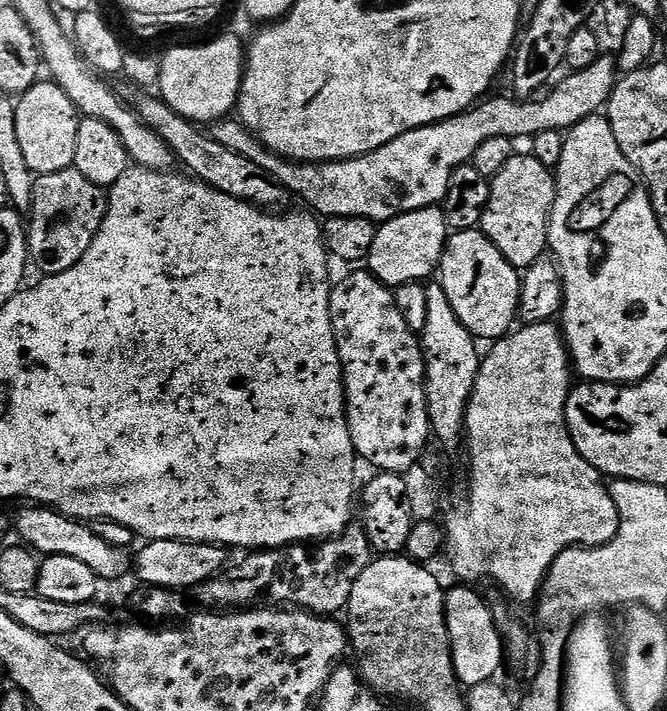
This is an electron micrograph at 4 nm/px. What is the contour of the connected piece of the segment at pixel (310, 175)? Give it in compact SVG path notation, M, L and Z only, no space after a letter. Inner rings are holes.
M602 54L592 66L568 74L560 85L552 88L550 98L545 98L543 102L535 99L531 102L517 98L507 100L504 96L497 100L488 98L449 120L410 130L370 154L321 164L302 164L298 160L287 160L277 152L271 152L236 118L215 120L213 124L207 125L206 131L214 138L214 142L222 142L226 150L234 150L234 154L250 158L250 162L262 166L266 174L278 178L288 193L295 199L297 196L302 203L309 204L304 206L313 213L324 218L357 216L383 222L402 214L410 214L410 210L443 205L454 170L469 163L482 142L499 136L519 142L523 136L531 138L542 134L542 130L564 132L578 122L597 115L612 96L617 79L617 61L613 57L611 60L608 54Z

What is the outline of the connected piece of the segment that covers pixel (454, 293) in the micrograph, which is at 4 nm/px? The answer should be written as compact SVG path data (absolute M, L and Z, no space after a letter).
M453 231L449 235L440 259L438 282L446 298L450 298L450 306L454 306L454 314L458 314L462 326L481 341L501 340L517 327L521 279L521 273L483 231Z

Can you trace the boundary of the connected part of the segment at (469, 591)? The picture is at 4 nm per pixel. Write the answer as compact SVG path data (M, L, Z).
M456 586L460 588L447 589L444 598L444 617L446 618L446 626L448 627L448 641L452 647L452 665L456 671L456 679L460 681L465 689L472 689L478 686L479 683L495 681L497 679L496 671L506 664L504 655L504 640L498 634L498 630L494 626L494 618L489 601L484 601L478 593L475 592L475 587L472 586Z

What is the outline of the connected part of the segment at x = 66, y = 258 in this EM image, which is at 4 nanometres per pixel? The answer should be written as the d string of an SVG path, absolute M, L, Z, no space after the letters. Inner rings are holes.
M75 166L58 170L54 174L36 176L36 185L32 191L32 210L26 220L28 229L28 255L31 263L41 268L44 276L57 276L62 270L70 270L90 250L98 230L108 213L108 201L105 189L99 188L90 178L86 178Z

